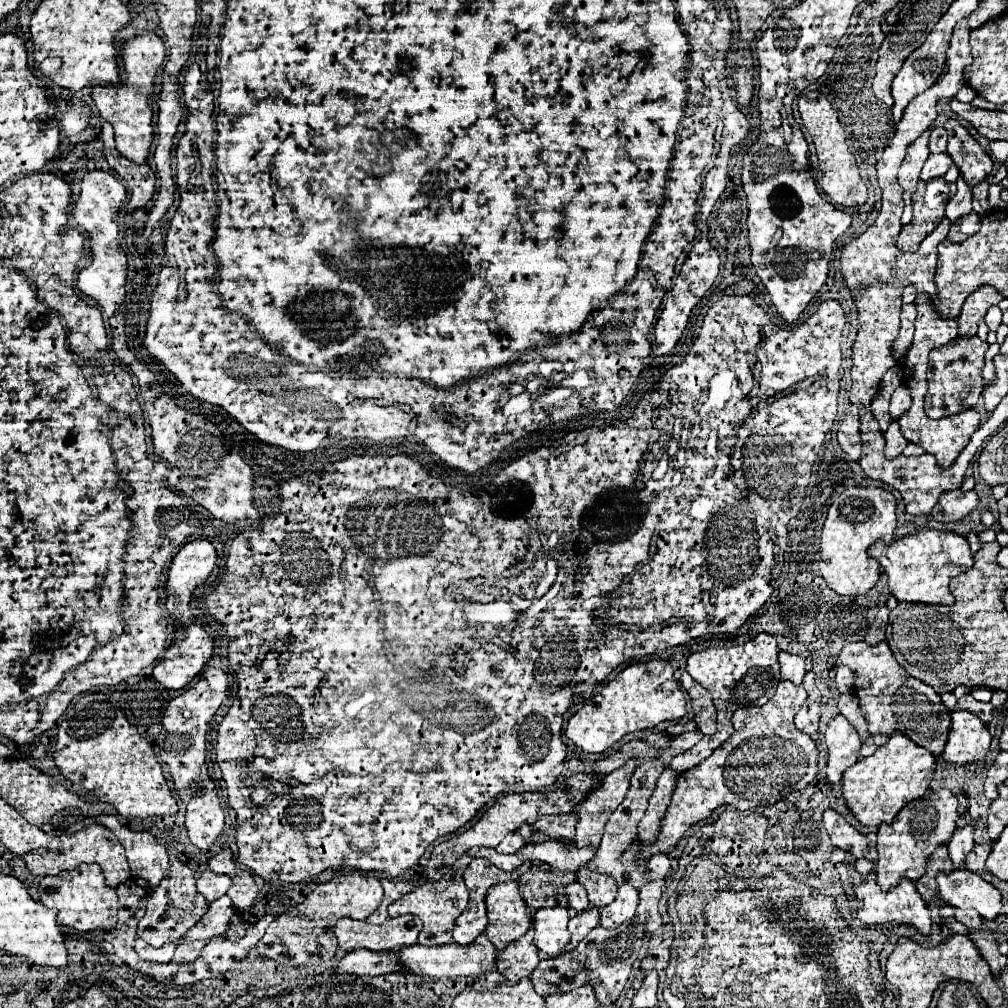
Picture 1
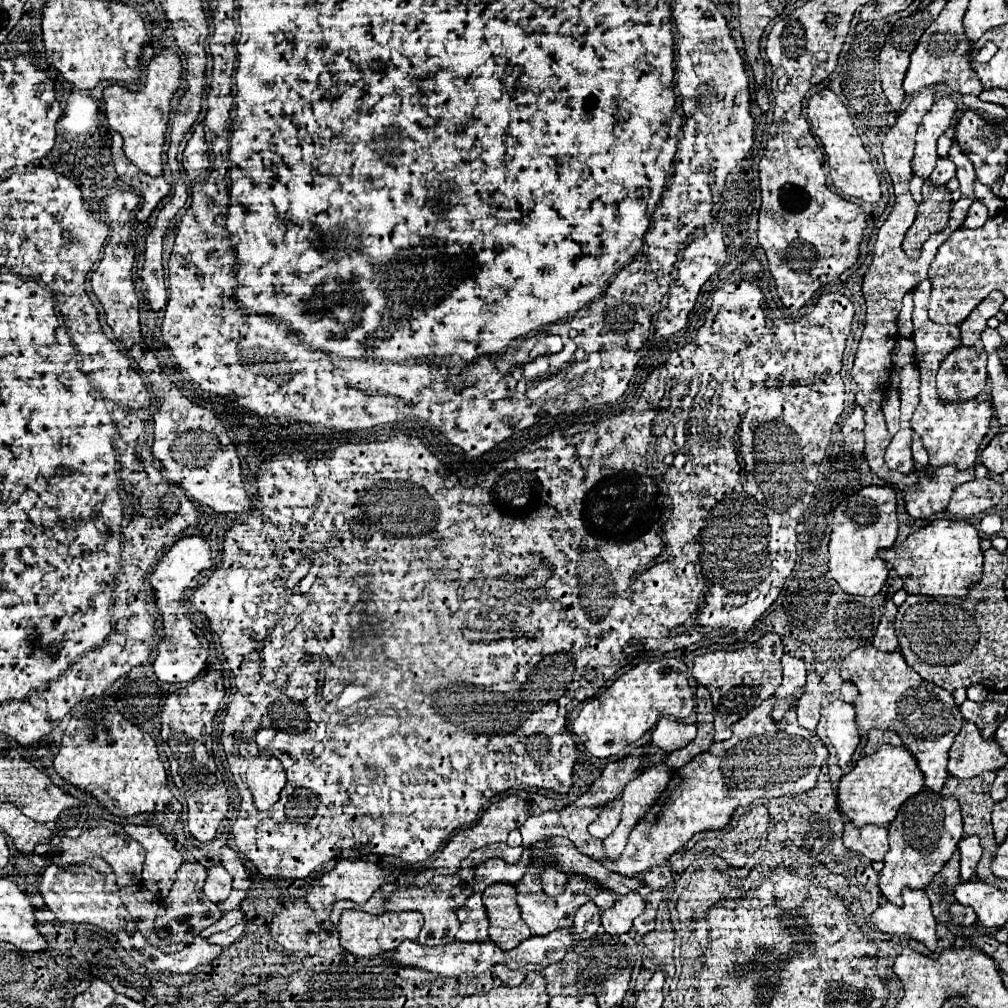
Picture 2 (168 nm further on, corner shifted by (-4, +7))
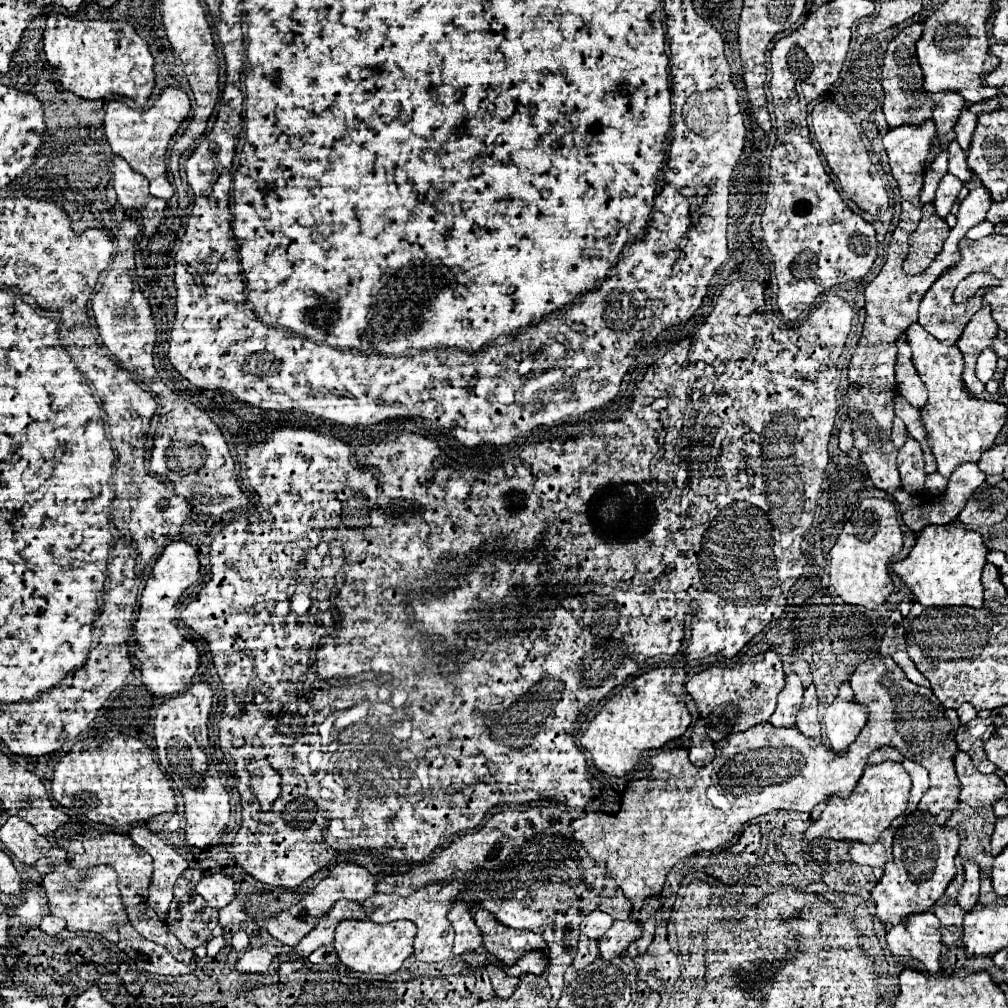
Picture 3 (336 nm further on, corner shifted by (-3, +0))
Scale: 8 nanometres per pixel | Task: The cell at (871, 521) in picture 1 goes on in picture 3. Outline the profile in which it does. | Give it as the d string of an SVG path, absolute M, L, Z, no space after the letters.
M864 500L854 516L846 522L842 538L830 550L830 584L836 594L848 604L860 604L864 608L876 608L894 590L888 574L892 556L902 550L902 532L896 520L896 508L888 500Z

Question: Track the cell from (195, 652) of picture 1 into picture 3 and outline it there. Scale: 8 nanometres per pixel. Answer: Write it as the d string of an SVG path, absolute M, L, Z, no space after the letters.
M170 542L156 560L152 576L148 578L140 598L140 612L134 624L134 642L140 648L140 652L134 652L134 656L142 672L142 682L158 696L178 694L186 690L200 664L200 654L196 646L188 642L172 622L174 606L180 602L182 592L200 578L199 570L198 554L188 542Z

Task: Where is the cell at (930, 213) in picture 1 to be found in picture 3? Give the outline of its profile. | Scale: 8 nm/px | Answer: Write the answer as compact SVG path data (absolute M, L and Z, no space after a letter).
M924 204L922 220L908 240L910 246L908 246L908 256L904 260L904 272L908 276L916 276L924 272L928 264L934 260L934 256L940 254L940 248L948 238L948 234L950 234L950 228L946 220L936 216L936 210L932 204Z

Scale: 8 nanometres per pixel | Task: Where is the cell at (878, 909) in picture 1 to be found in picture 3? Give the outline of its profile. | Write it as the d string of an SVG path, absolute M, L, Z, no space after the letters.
M932 912L912 914L906 924L888 928L886 942L892 954L920 960L928 974L936 974L940 970L940 924Z

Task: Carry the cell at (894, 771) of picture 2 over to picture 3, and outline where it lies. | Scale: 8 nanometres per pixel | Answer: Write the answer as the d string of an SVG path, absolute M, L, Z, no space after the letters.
M882 762L876 766L868 766L848 798L832 796L828 800L822 816L806 828L804 840L832 838L832 840L874 844L878 840L878 836L886 828L890 828L890 824L898 816L904 814L904 810L908 806L908 792L910 792L910 776L902 768L902 764Z

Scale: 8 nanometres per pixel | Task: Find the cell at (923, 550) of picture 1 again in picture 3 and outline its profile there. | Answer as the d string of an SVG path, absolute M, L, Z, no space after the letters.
M926 526L920 536L916 538L916 546L908 554L906 560L892 564L892 570L906 582L906 586L914 592L916 600L922 606L972 606L982 608L984 600L984 588L980 582L982 568L986 564L988 548L982 540L982 536L974 530L962 528L962 526Z

